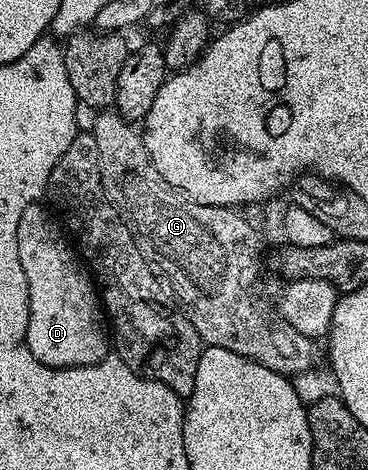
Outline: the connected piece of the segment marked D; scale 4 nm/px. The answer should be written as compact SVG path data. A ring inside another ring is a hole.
M41 203L29 204L24 214L20 214L20 226L16 230L20 266L24 266L24 278L28 278L30 309L26 345L34 357L49 368L98 364L112 348L99 289L71 241L50 236L46 223L51 213L42 207Z

